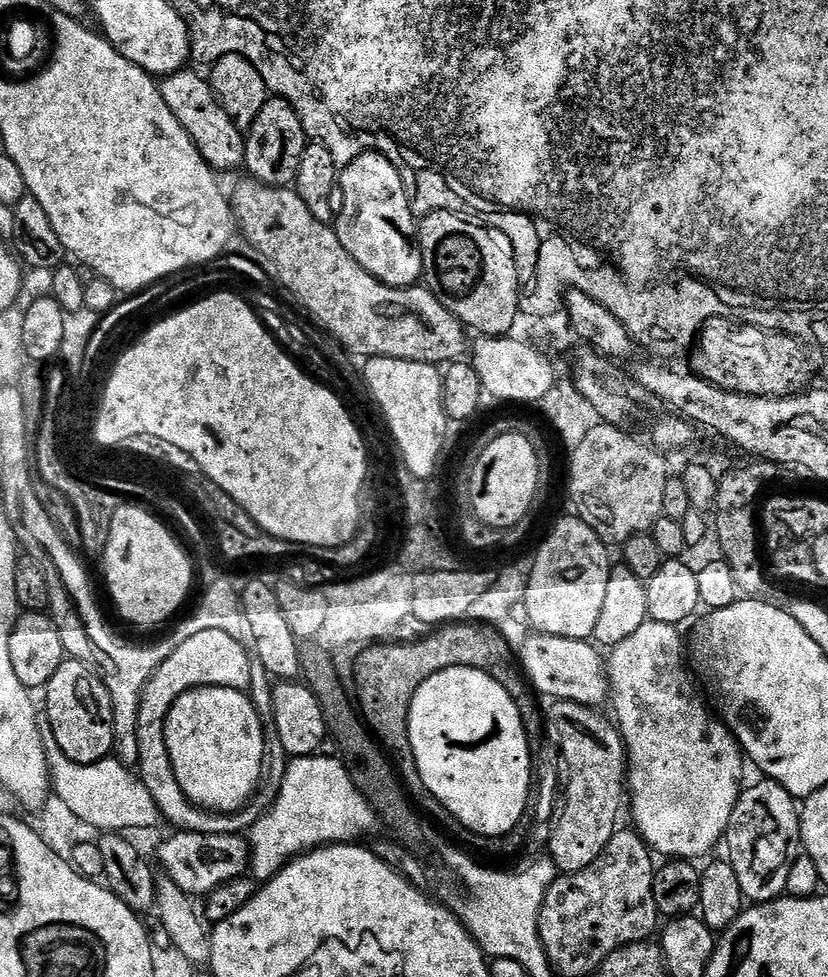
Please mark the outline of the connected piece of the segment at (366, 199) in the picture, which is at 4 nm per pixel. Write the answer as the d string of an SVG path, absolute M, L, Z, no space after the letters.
M364 152L354 162L343 165L338 176L338 192L344 195L344 205L339 205L334 227L342 246L366 271L392 288L410 288L421 283L424 274L424 263L420 257L418 239L418 216L412 210L412 202L404 188L398 170L385 156L377 152Z

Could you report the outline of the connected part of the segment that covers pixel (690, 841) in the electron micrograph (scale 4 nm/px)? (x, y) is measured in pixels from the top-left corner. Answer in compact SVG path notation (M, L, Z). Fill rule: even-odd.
M649 619L647 624L643 624L642 626L638 626L638 630L635 634L630 634L630 638L626 638L626 642L622 642L619 644L617 648L611 649L610 655L606 660L606 667L608 669L608 686L610 689L610 702L616 706L616 716L614 715L615 723L618 725L620 734L624 738L624 747L626 749L626 755L628 757L628 771L626 773L626 788L630 793L630 808L632 804L632 820L634 823L635 831L639 833L641 839L645 841L648 847L651 849L653 853L657 857L660 858L675 858L678 860L691 860L693 862L699 861L699 856L704 856L708 851L711 850L712 847L715 846L716 843L723 841L725 839L728 823L730 822L730 818L734 814L734 806L738 802L738 798L740 797L742 791L742 785L745 783L744 780L744 764L746 765L746 757L741 749L739 742L736 740L736 737L732 735L732 731L729 730L728 725L724 723L723 720L717 718L714 715L713 709L709 707L706 703L705 697L702 695L701 689L698 687L697 681L694 679L693 673L690 671L690 661L686 655L686 640L682 635L680 637L681 629L674 624L663 624L662 622L656 622L654 620Z

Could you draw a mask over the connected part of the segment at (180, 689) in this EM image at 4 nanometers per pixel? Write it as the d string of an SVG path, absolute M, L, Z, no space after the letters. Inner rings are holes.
M205 630L202 633L190 638L186 641L186 643L184 643L183 646L178 647L178 650L176 650L174 654L170 655L170 658L168 658L166 662L162 662L162 664L158 666L156 672L150 678L148 685L145 686L144 693L141 698L141 709L138 710L138 758L144 756L144 768L168 768L170 754L166 750L166 722L164 719L166 719L170 714L170 710L174 706L174 702L177 698L182 694L186 694L190 690L194 690L195 688L233 688L239 692L248 692L251 686L251 664L253 657L253 653L249 651L249 649L245 647L242 642L235 641L234 638L228 635L228 633L223 633L222 630Z

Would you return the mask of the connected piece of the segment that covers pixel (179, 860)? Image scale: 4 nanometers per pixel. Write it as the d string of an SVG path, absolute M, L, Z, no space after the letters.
M177 831L160 848L163 875L169 876L186 895L208 898L224 885L239 880L250 868L250 844L243 835L200 834Z

